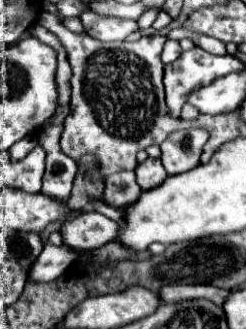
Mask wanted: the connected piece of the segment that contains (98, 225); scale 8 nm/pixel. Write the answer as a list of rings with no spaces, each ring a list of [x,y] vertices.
[[[82,211],[78,217],[66,221],[60,227],[64,245],[72,249],[98,249],[108,241],[114,241],[120,233],[120,225],[96,211]]]

